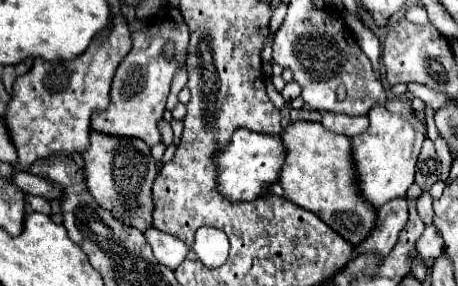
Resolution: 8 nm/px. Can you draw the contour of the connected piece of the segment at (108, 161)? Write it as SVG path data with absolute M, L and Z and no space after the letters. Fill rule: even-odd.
M90 131L90 147L82 153L86 185L100 207L112 211L120 221L144 231L152 225L152 183L158 161L152 159L150 147L142 139L104 135Z

